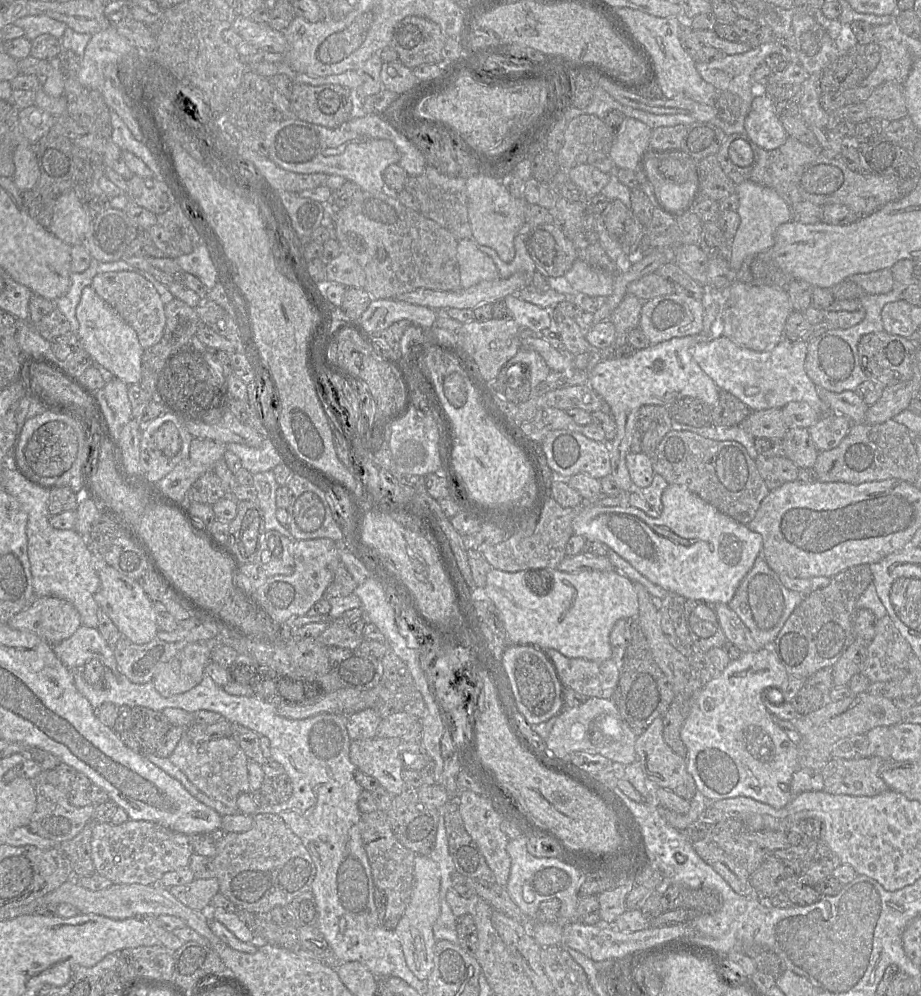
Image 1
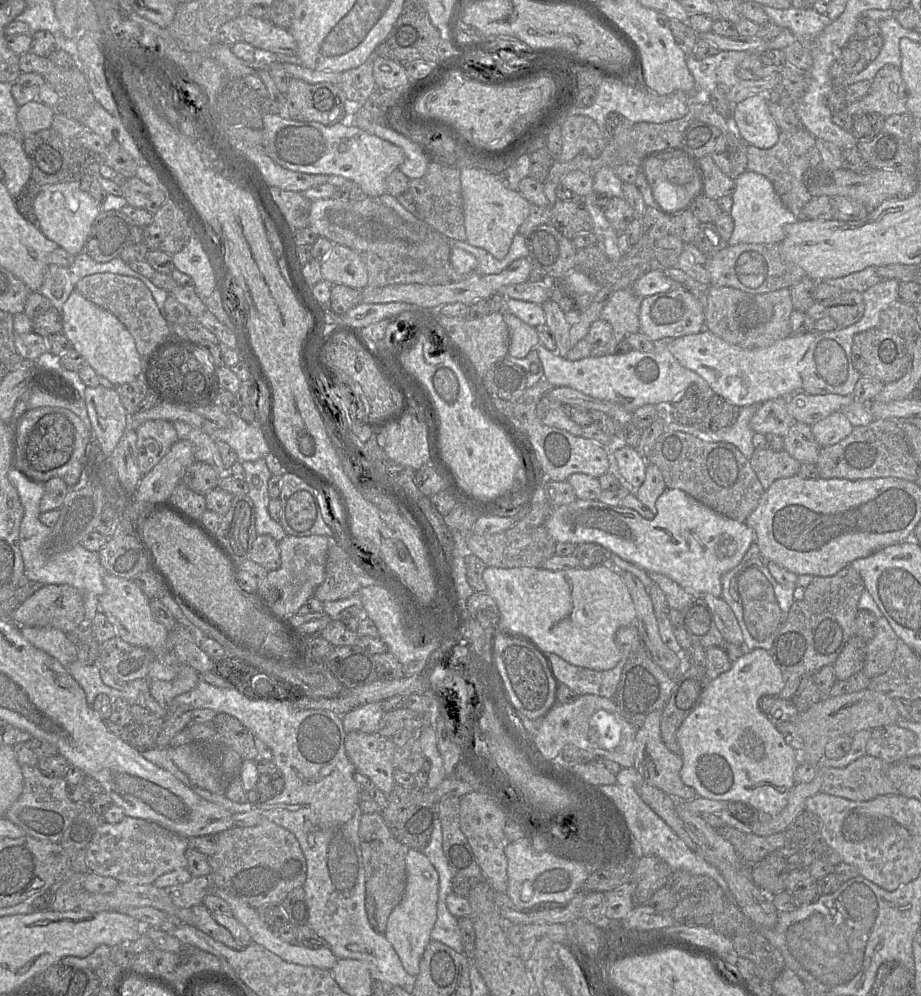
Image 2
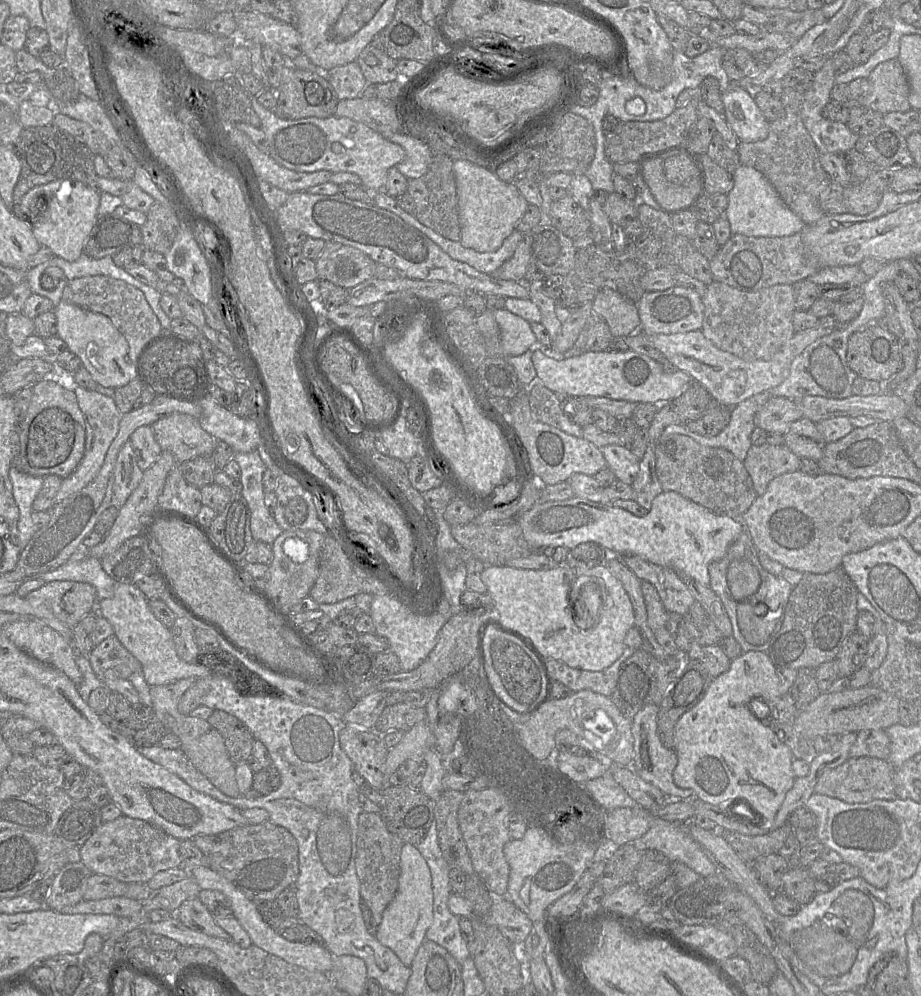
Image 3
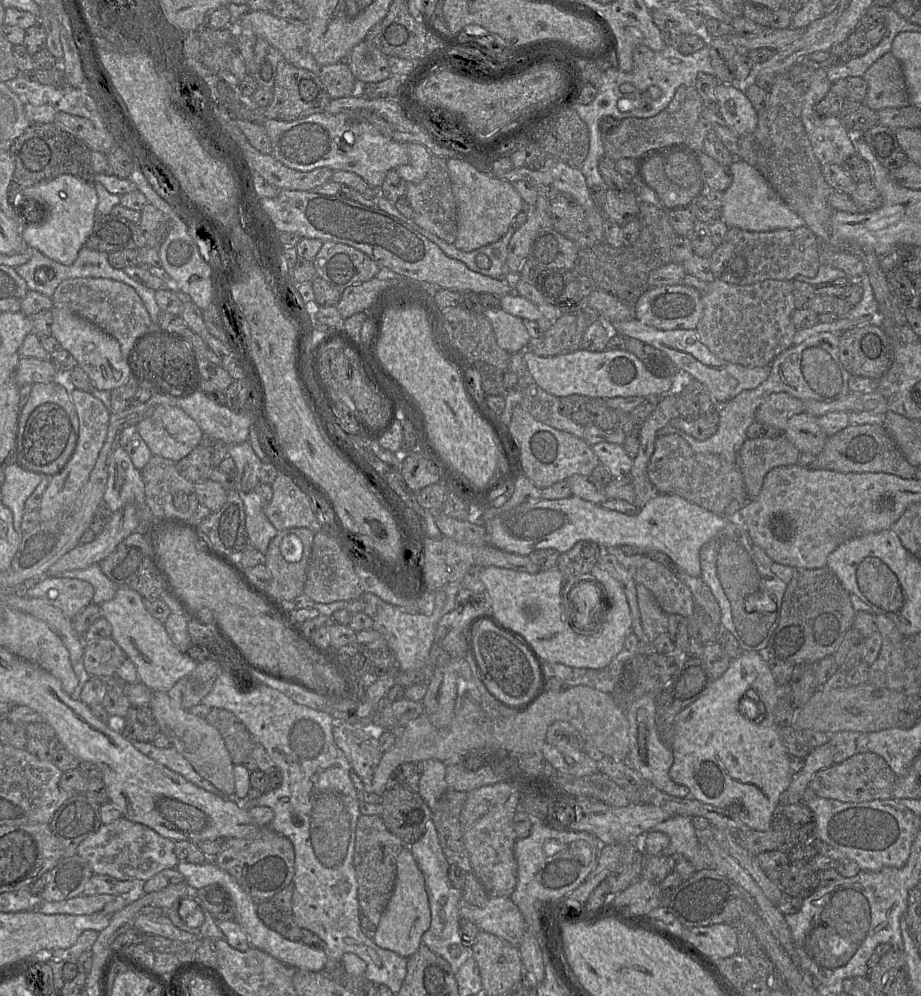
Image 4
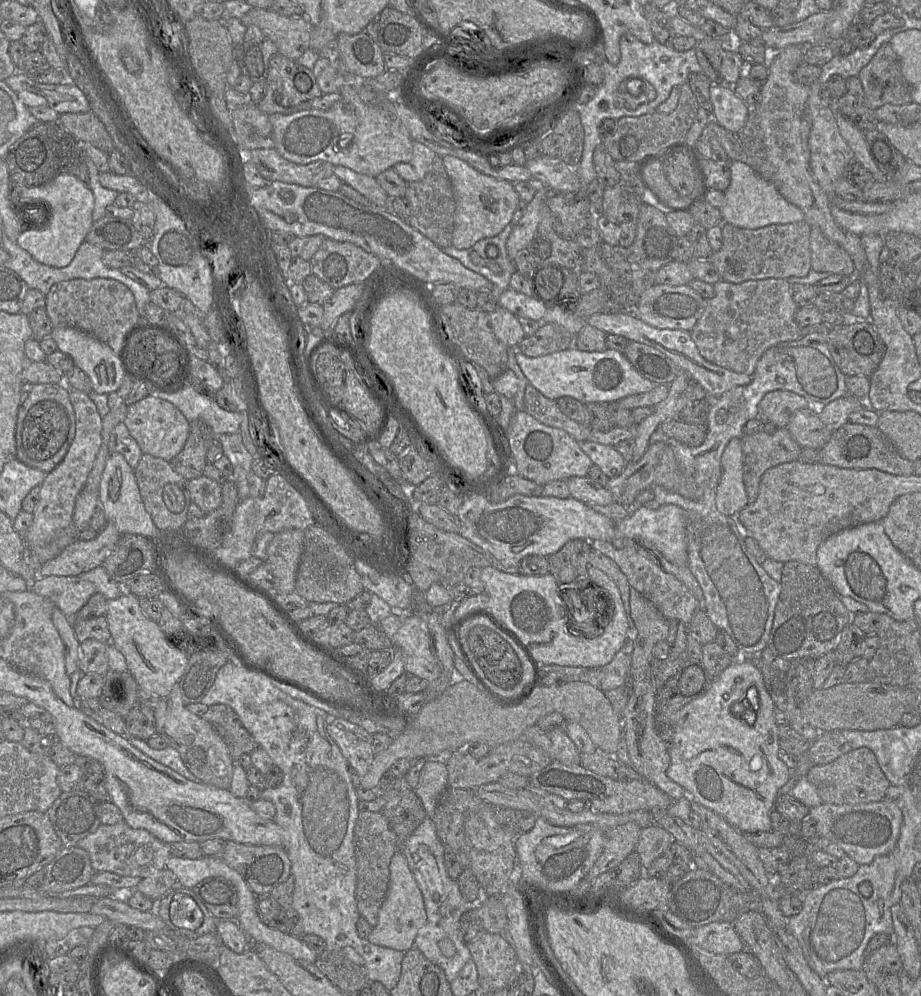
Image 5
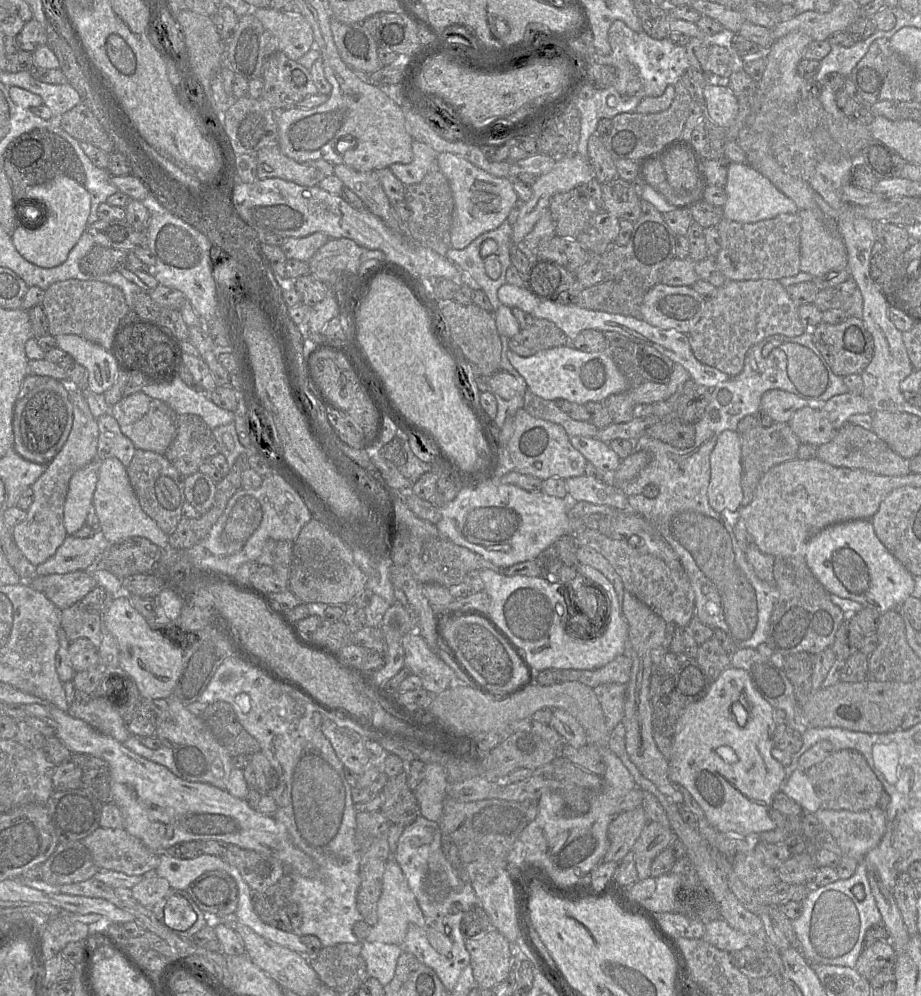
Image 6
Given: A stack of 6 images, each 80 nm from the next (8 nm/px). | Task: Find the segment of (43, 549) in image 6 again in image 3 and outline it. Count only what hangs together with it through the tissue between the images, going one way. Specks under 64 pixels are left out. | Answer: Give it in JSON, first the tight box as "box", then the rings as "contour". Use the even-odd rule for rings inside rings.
{"box":[54,386,123,504],"contour":[[[80,386],[73,387],[78,405],[86,419],[85,451],[76,470],[68,477],[62,479],[60,488],[54,497],[54,504],[60,503],[70,495],[80,491],[97,476],[104,462],[105,455],[118,433],[119,423],[123,415],[118,410],[113,397]]]}

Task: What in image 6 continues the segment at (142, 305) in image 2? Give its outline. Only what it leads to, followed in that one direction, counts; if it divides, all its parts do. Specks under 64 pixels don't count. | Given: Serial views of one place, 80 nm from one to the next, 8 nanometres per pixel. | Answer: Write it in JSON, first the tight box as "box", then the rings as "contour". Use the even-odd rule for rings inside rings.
{"box":[42,279,139,351],"contour":[[[68,279],[52,284],[44,294],[42,307],[48,319],[49,334],[74,334],[111,351],[116,331],[139,317],[130,310],[122,291],[96,280]]]}

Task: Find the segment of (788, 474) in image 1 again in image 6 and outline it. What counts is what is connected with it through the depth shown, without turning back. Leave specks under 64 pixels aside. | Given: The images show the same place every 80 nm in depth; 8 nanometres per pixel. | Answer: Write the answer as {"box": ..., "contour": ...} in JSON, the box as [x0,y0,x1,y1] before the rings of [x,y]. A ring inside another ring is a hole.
{"box":[740,422,801,506],"contour":[[[774,422],[769,427],[757,426],[740,435],[741,464],[743,490],[742,506],[747,506],[755,497],[758,484],[763,475],[772,467],[797,458],[801,444],[799,438],[792,431],[788,423]]]}

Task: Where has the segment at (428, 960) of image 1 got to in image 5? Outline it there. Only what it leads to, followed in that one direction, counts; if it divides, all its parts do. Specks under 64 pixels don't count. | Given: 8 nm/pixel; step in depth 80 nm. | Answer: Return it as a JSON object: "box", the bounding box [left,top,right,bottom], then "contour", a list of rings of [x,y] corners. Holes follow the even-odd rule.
{"box":[367,851,427,952],"contour":[[[401,851],[392,856],[388,892],[379,910],[378,923],[367,940],[372,944],[406,952],[414,947],[415,937],[426,924],[427,916],[423,895]]]}

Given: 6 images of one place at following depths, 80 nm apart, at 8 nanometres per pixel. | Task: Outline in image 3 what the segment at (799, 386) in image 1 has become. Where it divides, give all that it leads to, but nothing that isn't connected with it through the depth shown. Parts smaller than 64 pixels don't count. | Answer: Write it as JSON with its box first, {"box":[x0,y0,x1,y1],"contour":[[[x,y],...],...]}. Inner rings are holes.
{"box":[646,326,836,407],"contour":[[[820,326],[795,332],[769,360],[746,361],[738,356],[717,348],[701,330],[675,334],[646,335],[676,369],[687,373],[693,380],[703,385],[711,397],[722,404],[734,407],[747,398],[781,384],[790,373],[793,359],[816,339],[828,335],[836,328]]]}

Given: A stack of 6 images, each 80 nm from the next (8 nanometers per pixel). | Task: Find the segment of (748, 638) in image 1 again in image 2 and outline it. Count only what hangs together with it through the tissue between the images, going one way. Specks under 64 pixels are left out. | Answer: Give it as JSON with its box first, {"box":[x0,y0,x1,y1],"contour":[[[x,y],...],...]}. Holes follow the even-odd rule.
{"box":[702,594,744,645],"contour":[[[705,594],[702,599],[710,608],[724,642],[743,645],[744,639],[741,627],[729,605],[721,597],[716,597],[712,594]]]}

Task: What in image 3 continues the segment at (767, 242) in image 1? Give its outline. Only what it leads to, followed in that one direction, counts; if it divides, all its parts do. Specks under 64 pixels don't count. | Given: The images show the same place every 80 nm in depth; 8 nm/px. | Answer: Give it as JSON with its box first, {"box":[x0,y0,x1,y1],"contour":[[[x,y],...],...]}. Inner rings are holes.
{"box":[723,164,804,237],"contour":[[[741,164],[733,173],[733,188],[727,194],[728,205],[723,215],[730,223],[731,233],[750,237],[782,237],[801,233],[804,222],[784,203],[768,179],[758,170]]]}

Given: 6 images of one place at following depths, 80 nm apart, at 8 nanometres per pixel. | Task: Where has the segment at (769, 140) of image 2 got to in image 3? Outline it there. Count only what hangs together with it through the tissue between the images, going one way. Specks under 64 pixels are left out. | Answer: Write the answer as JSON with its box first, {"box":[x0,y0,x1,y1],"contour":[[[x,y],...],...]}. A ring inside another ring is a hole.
{"box":[722,85,769,142],"contour":[[[732,85],[722,93],[723,116],[741,142],[764,140],[769,132],[769,121],[759,110],[753,90]]]}

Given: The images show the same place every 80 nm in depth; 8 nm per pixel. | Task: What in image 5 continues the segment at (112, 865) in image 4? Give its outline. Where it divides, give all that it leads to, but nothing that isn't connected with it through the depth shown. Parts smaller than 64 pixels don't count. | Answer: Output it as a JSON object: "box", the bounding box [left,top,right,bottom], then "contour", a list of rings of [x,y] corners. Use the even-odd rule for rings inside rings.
{"box":[78,821,171,877],"contour":[[[124,821],[114,825],[101,824],[95,832],[81,839],[78,847],[89,854],[95,872],[112,872],[126,877],[149,877],[166,868],[171,857],[170,844],[166,844],[144,829],[131,828]]]}

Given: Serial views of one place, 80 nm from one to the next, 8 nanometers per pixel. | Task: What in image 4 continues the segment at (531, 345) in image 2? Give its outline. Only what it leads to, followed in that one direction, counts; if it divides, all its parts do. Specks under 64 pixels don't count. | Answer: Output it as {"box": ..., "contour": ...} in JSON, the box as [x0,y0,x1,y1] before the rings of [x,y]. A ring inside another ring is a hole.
{"box":[485,310,531,354],"contour":[[[485,310],[485,317],[490,321],[497,344],[509,354],[516,353],[527,346],[531,337],[523,319],[499,310]]]}

